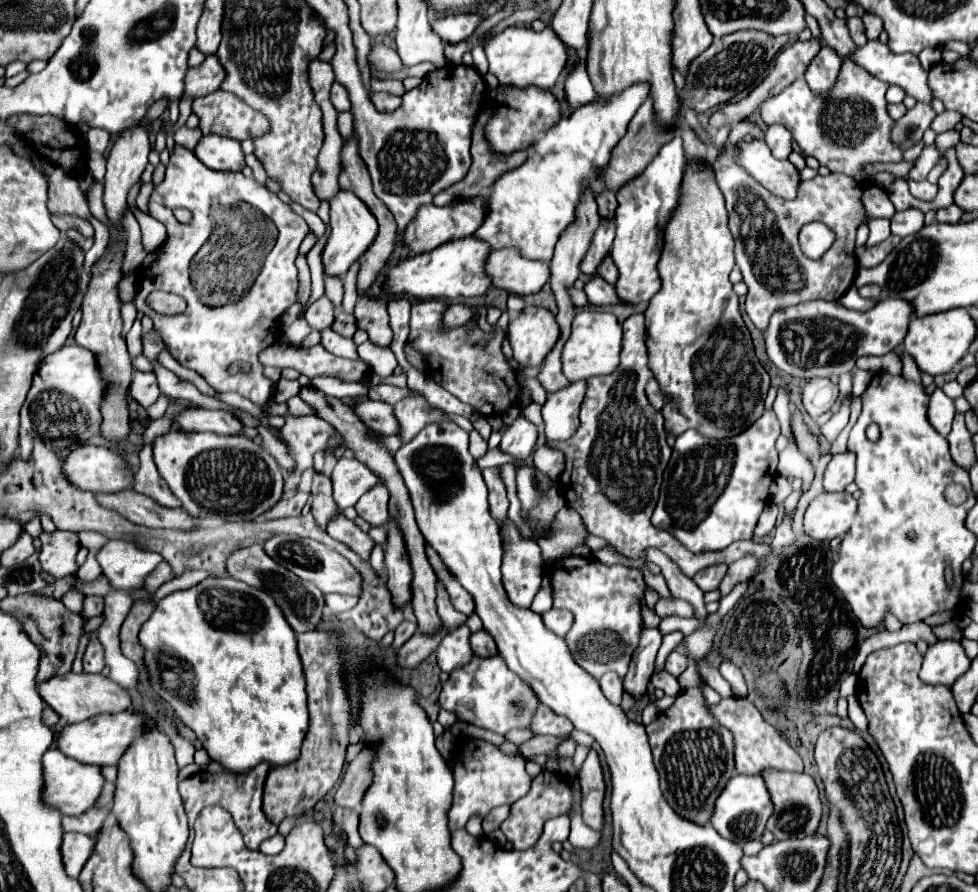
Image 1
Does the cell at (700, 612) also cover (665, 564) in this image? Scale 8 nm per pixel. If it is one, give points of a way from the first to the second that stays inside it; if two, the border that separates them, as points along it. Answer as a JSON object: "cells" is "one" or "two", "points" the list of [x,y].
{"cells":"one","points":[[700,610]]}

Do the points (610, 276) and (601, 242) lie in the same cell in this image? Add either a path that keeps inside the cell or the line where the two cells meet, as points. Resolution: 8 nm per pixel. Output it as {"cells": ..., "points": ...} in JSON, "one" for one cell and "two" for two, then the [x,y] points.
{"cells":"two","points":[[596,275],[597,266],[600,265],[600,263],[604,260],[604,257],[607,254],[609,254]]}

